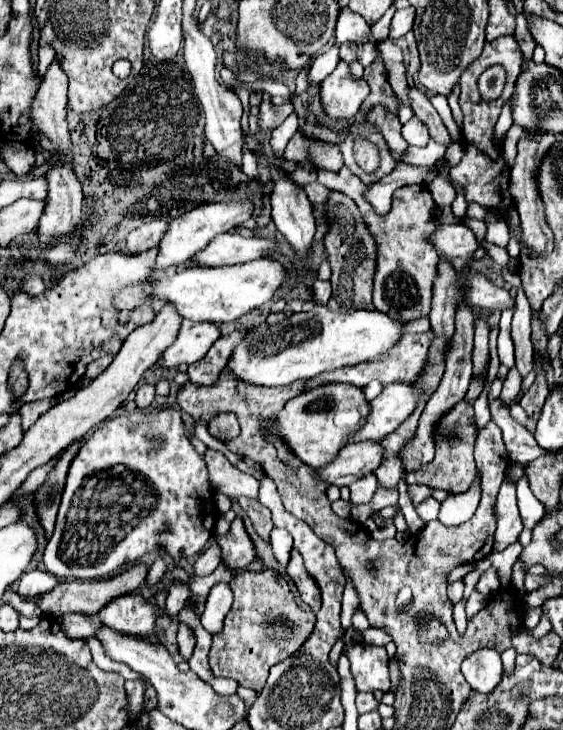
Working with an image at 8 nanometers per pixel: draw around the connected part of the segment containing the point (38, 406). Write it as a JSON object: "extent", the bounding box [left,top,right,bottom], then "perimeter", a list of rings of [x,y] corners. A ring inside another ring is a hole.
{"extent":[21,396,59,430],"perimeter":[[[55,396],[55,398],[51,398],[51,400],[39,400],[39,402],[27,402],[27,404],[23,404],[23,408],[21,408],[23,430],[31,428],[43,412],[47,412],[49,408],[53,408],[53,406],[57,404],[57,400],[59,400],[59,398]]]}

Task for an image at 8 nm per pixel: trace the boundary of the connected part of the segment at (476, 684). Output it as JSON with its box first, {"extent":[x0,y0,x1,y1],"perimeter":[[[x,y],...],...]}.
{"extent":[461,648,503,694],"perimeter":[[[481,648],[463,660],[461,672],[465,680],[471,684],[471,688],[483,694],[491,692],[503,676],[501,654],[491,648]]]}

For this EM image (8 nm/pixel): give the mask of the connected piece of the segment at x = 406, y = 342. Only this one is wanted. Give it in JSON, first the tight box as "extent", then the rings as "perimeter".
{"extent":[305,332,435,388],"perimeter":[[[425,332],[421,334],[421,338],[413,336],[413,334],[405,334],[401,338],[401,342],[389,350],[385,356],[381,358],[375,358],[375,360],[369,360],[369,362],[361,362],[361,364],[355,364],[355,366],[343,366],[339,370],[333,370],[333,372],[323,372],[311,380],[307,380],[307,386],[305,388],[313,388],[317,384],[327,384],[327,382],[349,382],[349,384],[355,384],[355,386],[367,386],[369,382],[373,380],[379,380],[383,386],[395,382],[395,380],[415,380],[419,378],[419,374],[423,374],[423,370],[427,368],[427,362],[429,362],[429,350],[431,350],[431,338],[435,334],[431,332]]]}

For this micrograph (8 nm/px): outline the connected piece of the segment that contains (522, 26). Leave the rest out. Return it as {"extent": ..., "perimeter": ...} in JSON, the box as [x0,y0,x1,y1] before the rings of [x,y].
{"extent":[514,13,536,60],"perimeter":[[[523,13],[517,14],[515,20],[516,28],[514,37],[519,43],[525,60],[530,60],[533,56],[534,49],[536,48],[535,39],[528,30],[528,24]]]}

